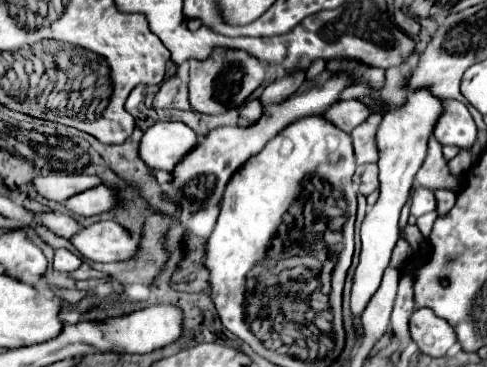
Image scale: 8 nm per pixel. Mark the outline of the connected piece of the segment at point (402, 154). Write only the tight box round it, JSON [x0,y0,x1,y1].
[351,88,445,316]

